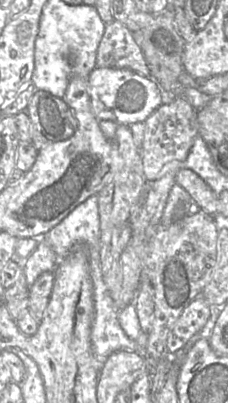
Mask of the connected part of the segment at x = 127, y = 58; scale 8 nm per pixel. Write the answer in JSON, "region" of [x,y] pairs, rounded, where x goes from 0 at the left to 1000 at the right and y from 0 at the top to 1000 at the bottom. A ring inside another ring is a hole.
{"region":[[[513,50],[461,65],[425,122],[421,166],[566,171],[627,189],[658,189],[632,134],[583,84]]]}

